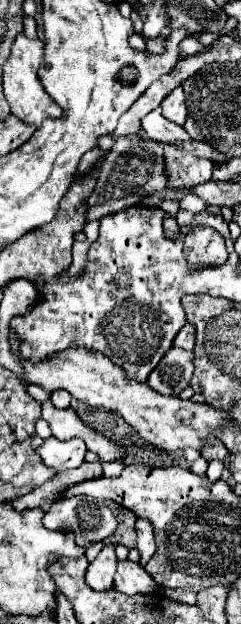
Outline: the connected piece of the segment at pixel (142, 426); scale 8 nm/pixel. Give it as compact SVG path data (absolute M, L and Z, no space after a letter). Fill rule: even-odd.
M68 350L68 354L60 354L60 358L52 358L52 362L40 362L40 366L28 366L28 362L20 364L24 366L24 374L30 384L38 384L48 392L66 390L72 394L72 398L84 404L104 406L118 412L144 440L148 440L156 448L174 452L182 450L184 446L192 446L200 450L202 440L206 436L214 436L212 406L180 400L178 396L164 398L162 394L154 394L148 384L128 380L122 368L112 364L102 354L92 354L92 350ZM206 412L210 414L210 424L206 420Z

